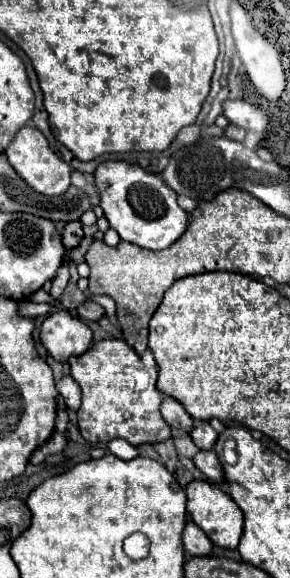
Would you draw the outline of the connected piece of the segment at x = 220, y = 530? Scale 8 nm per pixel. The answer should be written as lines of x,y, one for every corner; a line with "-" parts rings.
194,480
188,484
186,488
186,496
188,496
188,514
192,518
192,522
204,530
204,534
222,548
236,548
238,540
242,536
242,522
244,516
240,512
240,508
236,506
234,500
230,500
230,496
226,492
222,492
220,488
212,486
210,482
204,480

